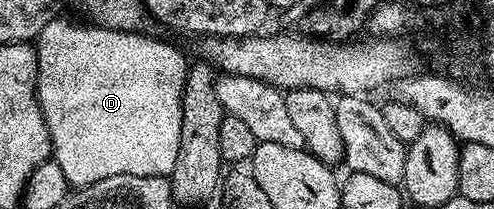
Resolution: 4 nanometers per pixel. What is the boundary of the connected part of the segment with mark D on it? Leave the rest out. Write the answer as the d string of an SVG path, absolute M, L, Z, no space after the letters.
M55 18L44 26L36 41L38 54L38 101L40 110L44 114L44 122L48 126L50 135L50 151L52 159L60 166L67 185L85 186L95 184L104 178L112 178L112 174L140 174L141 176L169 177L176 166L176 154L180 146L180 122L182 121L182 87L186 81L188 60L182 57L178 48L165 44L162 40L153 40L147 34L137 32L117 32L111 28L85 26L77 28L70 20Z

